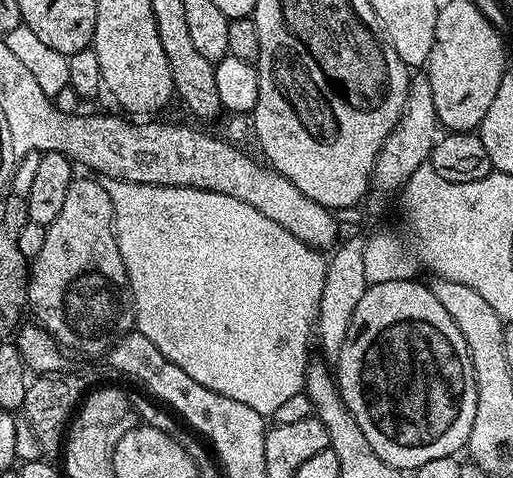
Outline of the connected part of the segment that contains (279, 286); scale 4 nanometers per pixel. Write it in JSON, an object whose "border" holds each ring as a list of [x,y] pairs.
{"border":[[[104,179],[106,193],[110,193],[110,201],[114,205],[114,229],[118,253],[126,265],[128,284],[132,290],[132,305],[136,309],[135,330],[139,334],[150,337],[154,345],[167,359],[174,361],[178,369],[184,370],[198,385],[206,385],[206,389],[214,389],[214,393],[222,393],[222,397],[234,397],[234,401],[242,401],[242,405],[250,405],[259,415],[275,416],[276,411],[286,400],[301,394],[304,390],[304,378],[310,362],[308,346],[314,343],[314,328],[319,317],[319,303],[322,301],[323,283],[326,281],[329,260],[323,250],[308,247],[306,241],[298,241],[294,233],[282,229],[270,217],[254,209],[254,205],[246,205],[246,201],[238,201],[238,197],[226,197],[226,193],[214,193],[206,189],[193,187],[159,187],[158,185],[142,185],[121,179]]]}

